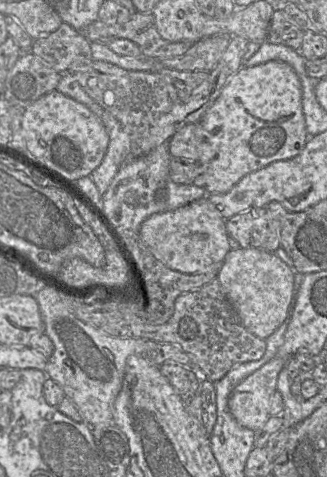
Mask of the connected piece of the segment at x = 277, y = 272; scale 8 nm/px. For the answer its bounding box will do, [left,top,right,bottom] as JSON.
[218,248,295,339]

